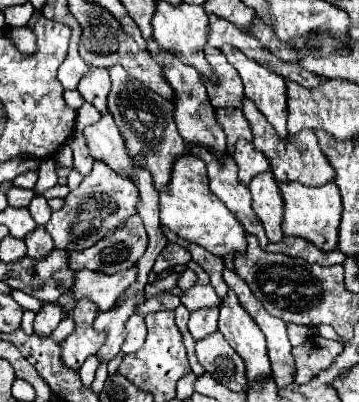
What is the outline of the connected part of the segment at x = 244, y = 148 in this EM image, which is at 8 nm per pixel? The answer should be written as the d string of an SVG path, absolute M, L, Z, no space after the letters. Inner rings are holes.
M240 139L236 143L232 159L238 165L238 181L242 185L248 185L254 175L260 175L260 173L266 173L272 169L268 157L264 153L260 153L258 149L254 149L254 145L250 141L244 141L244 139Z

